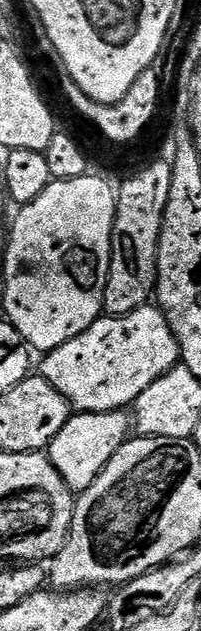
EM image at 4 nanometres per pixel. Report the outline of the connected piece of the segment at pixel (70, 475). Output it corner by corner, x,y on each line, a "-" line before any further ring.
116,411
114,413
81,413
76,412
65,423
65,427
61,427
57,443
52,444
49,449
49,456
53,467
61,475
61,479
65,479
67,486
71,488
72,493
78,495
84,493
95,480
101,475
101,471
109,463
109,459
113,459
113,455
122,447
124,441
128,440
127,423
129,427
129,417
126,412

